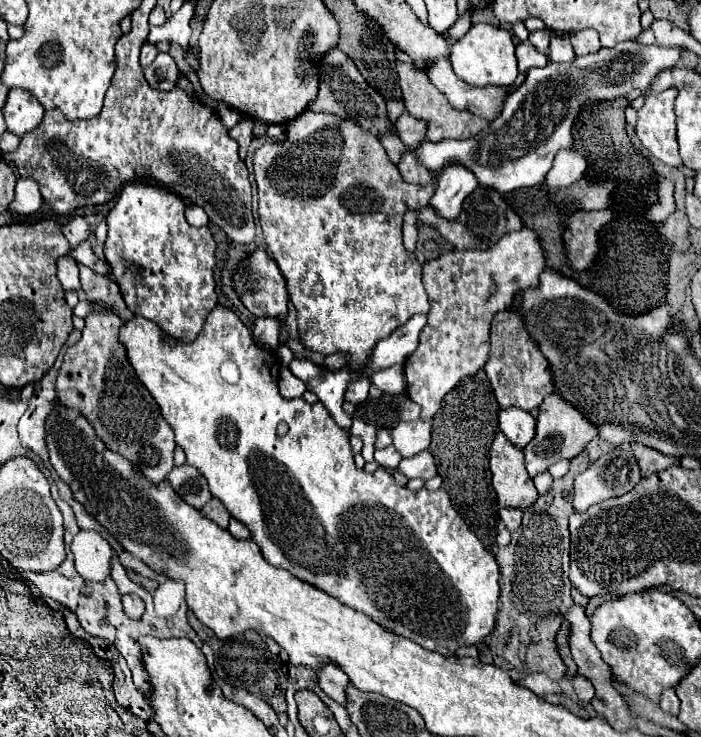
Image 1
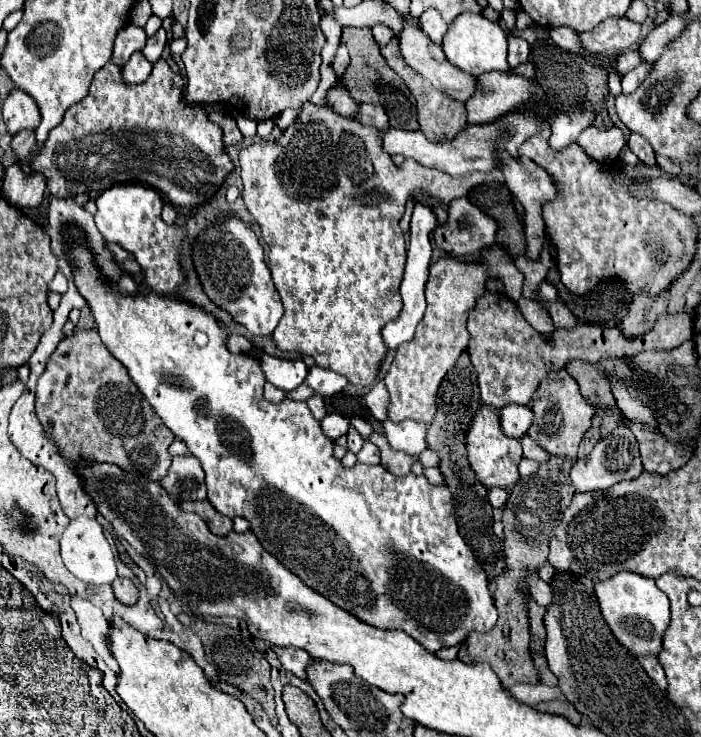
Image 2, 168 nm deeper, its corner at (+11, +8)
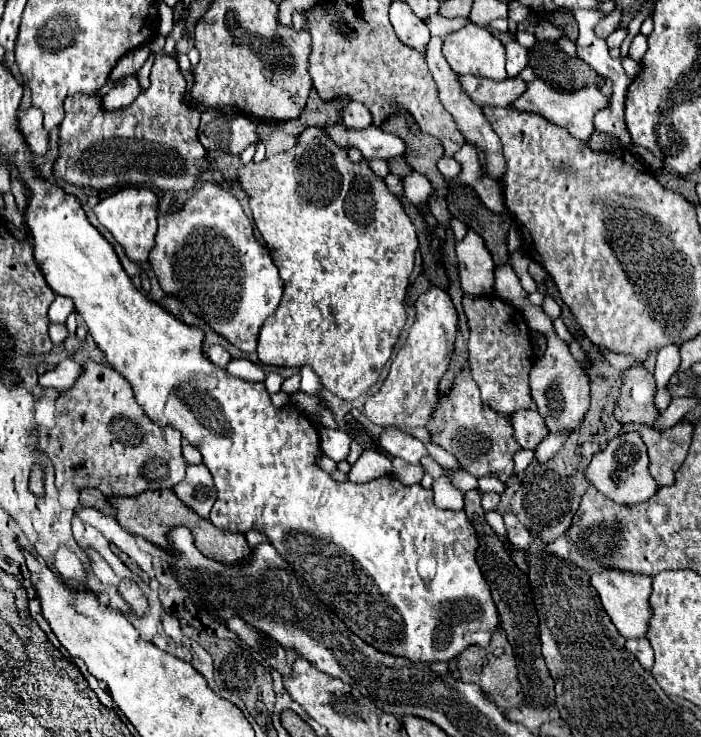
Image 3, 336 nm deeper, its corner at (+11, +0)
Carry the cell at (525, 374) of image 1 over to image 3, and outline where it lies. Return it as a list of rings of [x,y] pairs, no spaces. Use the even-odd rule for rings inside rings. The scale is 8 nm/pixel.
[[[466,294],[462,304],[470,326],[468,362],[472,368],[472,378],[482,392],[482,400],[504,416],[510,416],[516,410],[530,408],[532,398],[528,386],[528,372],[534,364],[534,352],[530,346],[528,326],[524,322],[522,310],[508,304],[506,300],[500,300],[498,296],[486,298]]]

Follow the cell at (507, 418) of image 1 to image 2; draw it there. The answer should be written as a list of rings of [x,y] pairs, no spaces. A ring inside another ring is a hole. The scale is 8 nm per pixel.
[[[508,404],[498,414],[502,432],[510,438],[522,438],[528,432],[534,418],[530,406],[518,406],[518,404]]]

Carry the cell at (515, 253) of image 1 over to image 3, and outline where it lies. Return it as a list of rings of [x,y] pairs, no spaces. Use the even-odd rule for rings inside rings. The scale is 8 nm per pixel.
[[[432,286],[414,302],[416,320],[408,330],[406,342],[400,346],[388,378],[382,382],[376,396],[370,396],[364,404],[364,414],[378,426],[426,426],[428,416],[438,400],[438,382],[446,372],[450,354],[456,340],[458,316],[446,290]]]

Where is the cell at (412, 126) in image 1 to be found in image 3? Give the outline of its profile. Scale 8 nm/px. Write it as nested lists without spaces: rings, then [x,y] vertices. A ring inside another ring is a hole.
[[[348,102],[342,106],[342,124],[348,128],[368,128],[372,124],[370,112],[360,102]]]

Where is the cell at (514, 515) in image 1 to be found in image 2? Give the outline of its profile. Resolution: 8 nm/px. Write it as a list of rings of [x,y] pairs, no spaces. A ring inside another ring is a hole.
[[[492,488],[492,490],[488,492],[488,500],[490,500],[490,504],[492,504],[494,508],[502,508],[502,506],[506,504],[506,500],[508,500],[508,492],[502,490],[502,488]]]

